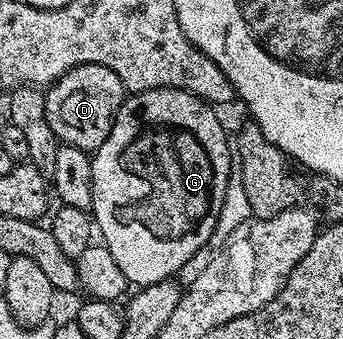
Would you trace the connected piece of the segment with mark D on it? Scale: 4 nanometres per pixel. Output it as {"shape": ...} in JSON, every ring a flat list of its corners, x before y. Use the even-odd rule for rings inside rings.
{"shape":[[95,63,77,65,48,86,45,93,45,118,47,123,51,123,51,131,55,131,58,142,96,151,101,148,107,135,111,135,111,127,126,96,119,75,115,75,111,67]]}

